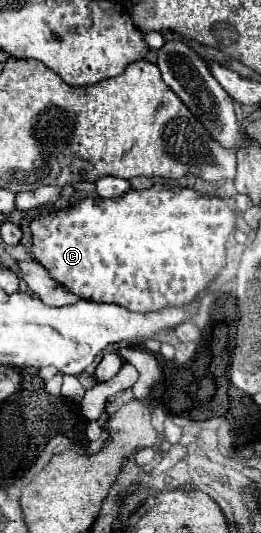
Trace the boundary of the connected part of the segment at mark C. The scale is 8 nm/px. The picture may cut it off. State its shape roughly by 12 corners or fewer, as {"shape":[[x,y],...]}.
{"shape":[[155,185],[31,221],[81,299],[151,313],[225,269],[237,213]]}

